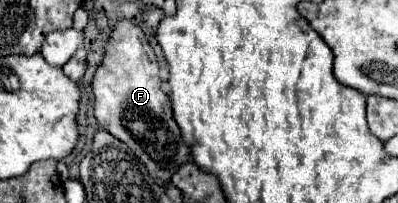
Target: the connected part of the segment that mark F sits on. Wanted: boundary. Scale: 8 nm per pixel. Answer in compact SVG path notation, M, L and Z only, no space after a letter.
M131 21L117 23L113 39L107 45L107 57L97 69L91 89L95 93L95 117L101 127L123 141L135 153L135 157L145 163L149 175L153 175L157 183L167 185L173 171L189 161L191 147L183 141L179 125L173 119L171 99L161 89L155 51L151 49L141 27L133 25Z

